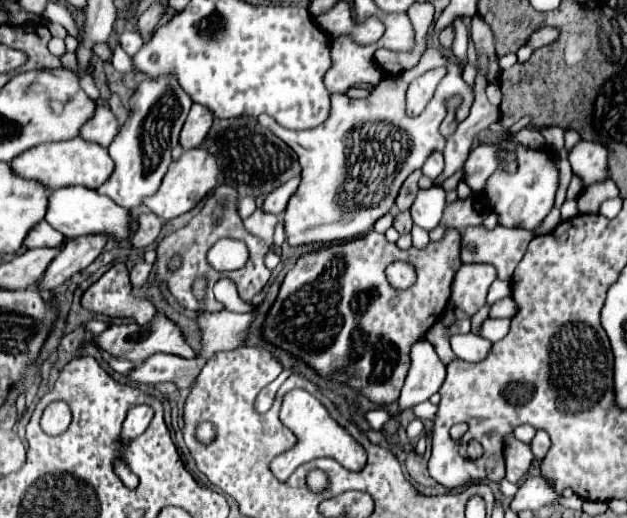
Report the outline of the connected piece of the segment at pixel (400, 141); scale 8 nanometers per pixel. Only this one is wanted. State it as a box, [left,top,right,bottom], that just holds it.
[259,48,473,246]

